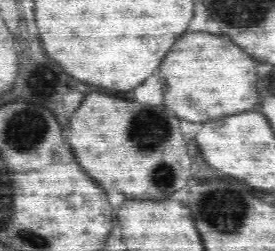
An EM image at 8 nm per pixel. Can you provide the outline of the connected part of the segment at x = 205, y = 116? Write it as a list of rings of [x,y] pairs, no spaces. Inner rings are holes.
[[[183,33],[181,39],[173,45],[173,49],[167,53],[163,65],[161,65],[161,83],[165,85],[163,101],[169,111],[173,111],[177,117],[191,121],[191,123],[205,123],[211,119],[219,119],[233,113],[245,113],[251,111],[257,105],[257,61],[247,55],[241,47],[237,47],[233,41],[211,35],[211,33]]]

